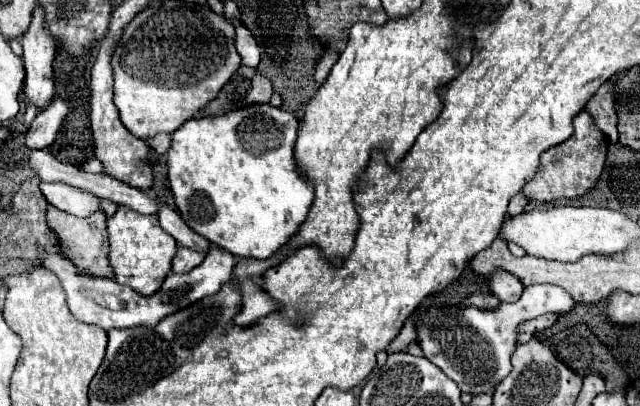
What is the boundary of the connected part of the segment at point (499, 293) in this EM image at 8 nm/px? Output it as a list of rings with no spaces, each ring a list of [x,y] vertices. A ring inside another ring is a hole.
[[[494,270],[494,274],[488,278],[490,292],[500,300],[500,302],[516,302],[524,290],[522,282],[508,274],[506,270]]]

